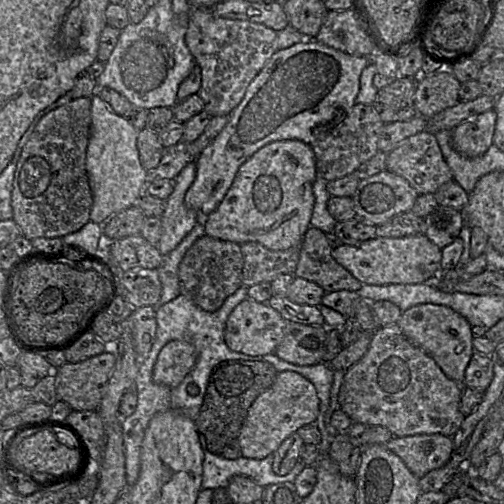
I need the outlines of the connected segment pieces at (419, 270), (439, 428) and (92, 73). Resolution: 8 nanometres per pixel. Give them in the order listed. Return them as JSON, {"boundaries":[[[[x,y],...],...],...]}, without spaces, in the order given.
{"boundaries":[[[[424,234],[376,237],[360,244],[335,243],[333,258],[365,285],[430,282],[442,269],[442,249]]],[[[389,324],[372,333],[368,351],[345,371],[337,399],[354,423],[383,426],[394,437],[434,433],[454,436],[466,418],[460,411],[462,390],[463,386],[448,378],[435,360],[413,344],[397,324]]],[[[96,60],[93,64],[83,70],[77,77],[73,88],[69,90],[60,100],[40,111],[34,118],[32,124],[37,124],[45,114],[60,106],[65,105],[74,99],[81,97],[91,98],[93,94],[97,94],[98,77],[104,71],[104,67],[105,62]]]]}

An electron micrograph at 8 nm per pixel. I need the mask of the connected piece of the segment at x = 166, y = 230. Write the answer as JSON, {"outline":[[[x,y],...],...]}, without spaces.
{"outline":[[[196,160],[188,163],[175,179],[172,194],[167,198],[166,207],[160,217],[162,223],[162,235],[157,245],[162,255],[167,255],[183,238],[193,229],[196,223],[202,223],[203,216],[189,209],[185,204],[185,195],[192,185],[196,174]]]}

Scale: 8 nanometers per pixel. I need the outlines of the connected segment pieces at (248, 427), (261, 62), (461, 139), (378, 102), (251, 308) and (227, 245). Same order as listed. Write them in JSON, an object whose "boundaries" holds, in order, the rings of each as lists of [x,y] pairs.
{"boundaries":[[[[294,371],[277,374],[274,383],[250,406],[238,436],[243,457],[263,459],[273,454],[280,444],[300,427],[315,422],[320,413],[320,399],[313,383]]],[[[209,7],[192,9],[185,41],[201,70],[198,95],[212,117],[228,116],[240,104],[249,84],[278,50],[275,30],[261,23],[216,17]]],[[[494,109],[472,116],[452,130],[452,146],[463,156],[484,154],[493,144],[497,114]]],[[[398,76],[387,86],[378,89],[377,96],[372,103],[384,123],[405,121],[418,114],[414,104],[414,95],[417,89],[418,77]]],[[[245,299],[233,309],[226,321],[225,343],[233,351],[252,356],[274,353],[284,337],[287,321],[267,303]]],[[[208,235],[197,239],[184,255],[178,269],[180,293],[207,312],[218,310],[242,284],[244,258],[240,244]]]]}

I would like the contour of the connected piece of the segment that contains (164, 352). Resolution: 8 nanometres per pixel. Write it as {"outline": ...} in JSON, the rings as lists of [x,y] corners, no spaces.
{"outline":[[[173,340],[160,351],[153,368],[153,379],[160,385],[175,387],[194,368],[198,350],[187,341]]]}

